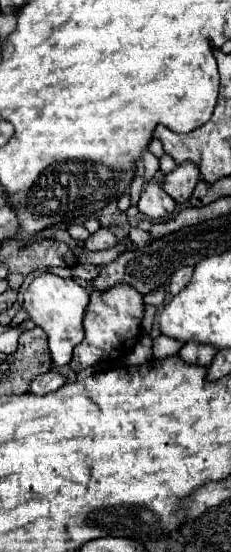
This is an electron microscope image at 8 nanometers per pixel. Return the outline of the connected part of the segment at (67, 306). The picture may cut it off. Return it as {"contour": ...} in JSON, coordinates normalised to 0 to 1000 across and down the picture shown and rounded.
{"contour":[[[156,500],[121,525],[104,529],[104,543],[95,543],[95,562],[130,572],[130,580],[173,591],[199,605],[208,605],[208,623],[216,623],[216,638],[225,638],[225,656],[242,663],[286,663],[312,649],[312,630],[338,627],[338,620],[355,620],[364,612],[364,594],[355,594],[355,572],[364,572],[364,558],[381,551],[381,536],[390,529],[355,518],[338,518],[320,507],[277,507],[260,500]]]}

